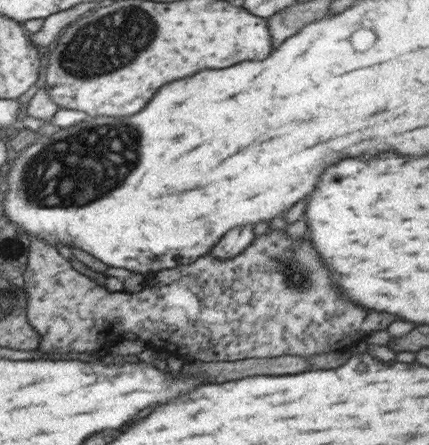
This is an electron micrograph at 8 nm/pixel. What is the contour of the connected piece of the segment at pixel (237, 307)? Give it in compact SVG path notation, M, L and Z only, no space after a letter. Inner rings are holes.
M268 229L265 234L255 236L249 247L235 258L221 260L205 255L189 265L153 272L153 277L147 277L150 293L145 290L111 293L75 270L55 246L35 234L28 233L28 238L28 262L22 287L29 294L27 319L40 335L39 351L47 351L49 355L59 351L87 351L105 341L120 339L123 331L133 332L145 342L162 338L167 341L162 352L204 362L315 355L357 343L359 335L387 329L397 319L391 313L361 309L343 299L333 287L329 269L313 243L309 239L295 241L284 229ZM311 311L319 311L319 319ZM73 327L85 333L85 343L63 337L63 329L73 333Z

